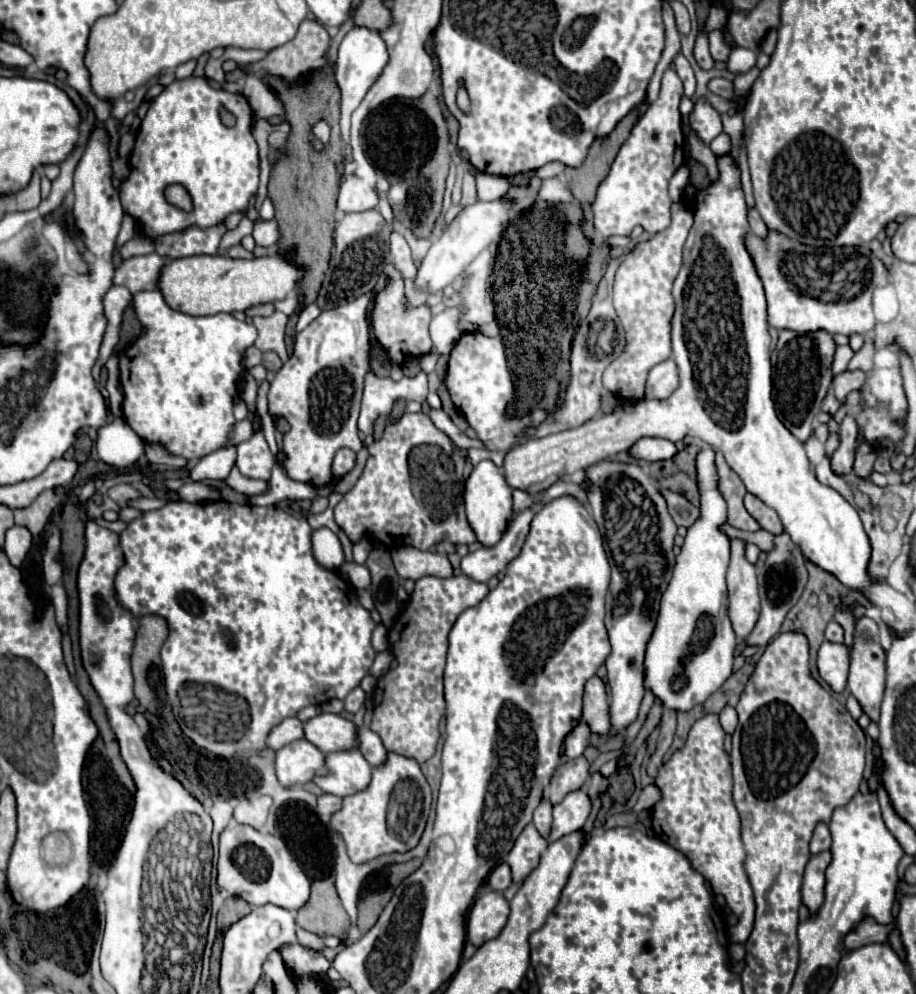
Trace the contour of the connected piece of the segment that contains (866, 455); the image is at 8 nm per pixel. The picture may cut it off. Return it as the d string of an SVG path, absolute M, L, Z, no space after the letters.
M859 444L857 454L855 454L855 474L863 480L869 480L871 472L873 472L873 462L875 462L875 450L871 448L871 444Z

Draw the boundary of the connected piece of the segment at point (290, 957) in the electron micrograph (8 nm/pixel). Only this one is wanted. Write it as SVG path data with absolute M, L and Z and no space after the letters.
M291 944L291 946L283 948L279 954L283 958L285 968L289 968L293 974L305 974L307 970L311 970L311 974L318 975L327 972L327 968L329 968L329 964L327 964L327 960L323 956L311 954L301 944Z

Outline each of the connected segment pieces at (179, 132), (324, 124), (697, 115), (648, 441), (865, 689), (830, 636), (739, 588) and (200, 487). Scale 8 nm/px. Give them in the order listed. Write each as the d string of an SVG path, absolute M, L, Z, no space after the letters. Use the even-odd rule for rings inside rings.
M201 76L175 80L173 84L165 86L163 92L155 96L149 104L149 110L143 118L143 124L131 154L131 174L121 184L121 202L125 212L139 220L139 224L143 226L143 232L149 238L157 238L159 234L181 232L189 226L209 228L209 226L221 224L233 212L247 210L251 196L257 192L257 182L259 182L257 142L251 136L251 122L253 122L253 112L243 94L215 90ZM221 110L227 110L235 116L235 126L227 128L221 122ZM169 184L183 184L189 190L195 204L193 212L183 212L167 204L163 190Z
M317 120L313 124L313 136L319 138L321 142L327 142L329 144L329 138L331 138L331 126L327 120Z
M699 98L689 114L689 126L697 134L697 138L705 144L711 142L711 138L719 136L723 132L721 128L721 116L719 112L707 102L707 98Z
M643 438L643 442L637 442L631 446L631 456L647 462L657 462L657 460L669 460L677 454L677 448L673 442L661 440L661 438Z
M863 616L855 626L855 642L851 648L851 670L847 688L859 700L863 712L871 718L871 722L879 720L879 706L885 692L885 650L879 644L879 626L875 620Z
M831 620L831 622L827 624L825 638L827 638L829 642L843 642L843 628L841 628L841 624L835 622L835 620Z
M731 540L731 564L727 572L729 618L737 638L747 638L759 618L759 592L755 566L745 558L745 542Z
M183 484L177 490L179 498L185 502L199 502L199 500L219 500L219 486L213 484Z

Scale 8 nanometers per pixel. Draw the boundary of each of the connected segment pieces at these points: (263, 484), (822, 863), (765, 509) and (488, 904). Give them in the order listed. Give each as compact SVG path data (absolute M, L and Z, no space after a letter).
M237 468L231 470L231 474L225 478L225 484L229 488L233 488L235 492L241 492L245 496L255 496L255 494L263 494L267 490L267 480L251 480L251 478L245 478L241 476L241 472Z
M819 852L813 854L805 866L805 876L803 876L803 904L807 904L809 912L815 914L817 908L823 904L823 888L825 888L825 870L831 862L831 852Z
M745 494L745 508L747 512L759 522L759 526L771 534L781 534L783 532L783 524L777 516L777 512L773 508L769 508L767 504L763 504L759 498L755 498L753 494Z
M483 892L471 912L469 912L469 920L467 920L467 938L475 944L481 946L483 942L495 938L499 934L499 930L505 926L509 916L509 902L505 900L503 892Z

